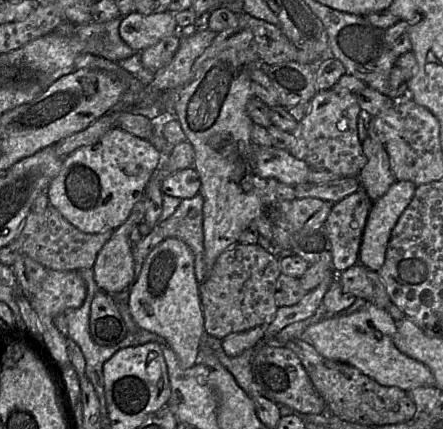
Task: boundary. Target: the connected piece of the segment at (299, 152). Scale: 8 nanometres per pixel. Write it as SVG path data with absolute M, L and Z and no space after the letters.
M321 90L310 100L307 115L291 133L293 147L289 153L305 162L310 169L326 170L340 178L358 177L366 164L357 133L357 119L361 113L355 94L349 91Z

